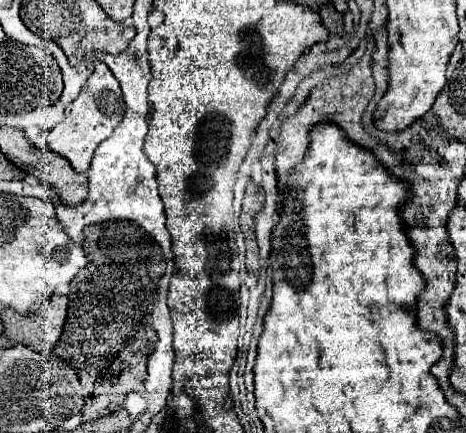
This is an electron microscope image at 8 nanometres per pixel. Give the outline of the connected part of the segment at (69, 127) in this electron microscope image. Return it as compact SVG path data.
M95 61L95 71L91 73L91 77L87 79L85 87L81 89L79 97L67 105L65 109L65 117L61 123L57 123L49 133L47 133L47 145L61 157L65 157L71 167L79 173L85 173L89 169L89 163L91 163L91 157L93 157L93 151L97 149L97 145L107 139L115 125L121 121L123 113L125 113L125 101L123 101L123 95L121 91L109 91L109 85L107 83L99 83L101 77L103 77L103 71L105 67L101 67L103 63L101 61Z

